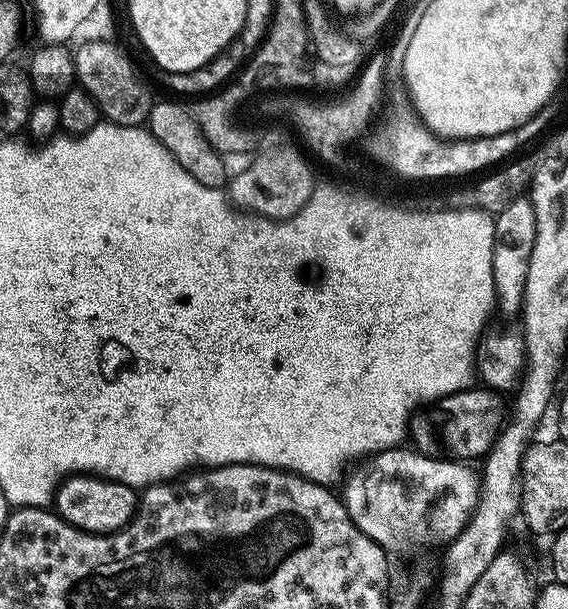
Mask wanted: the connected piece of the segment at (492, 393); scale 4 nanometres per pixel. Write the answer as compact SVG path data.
M472 385L435 400L426 409L420 410L409 424L409 439L415 442L412 443L414 450L420 453L436 451L455 461L482 460L504 426L503 399L504 396L494 389Z

